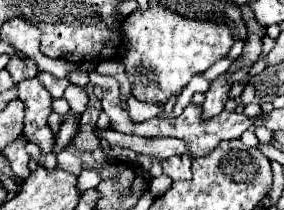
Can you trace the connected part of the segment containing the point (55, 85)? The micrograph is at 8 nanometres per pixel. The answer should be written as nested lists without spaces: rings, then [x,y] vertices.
[[[39,72],[37,80],[41,80],[41,84],[45,86],[45,90],[51,94],[51,98],[61,98],[65,88],[69,86],[69,82],[65,78],[55,78],[49,72]]]

